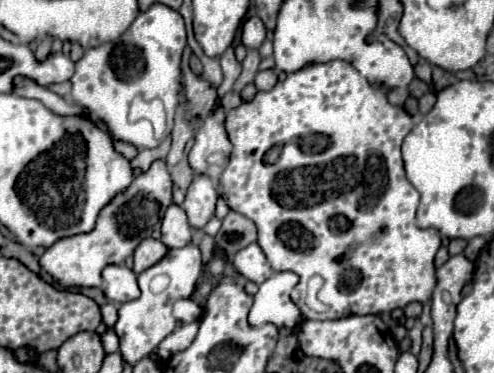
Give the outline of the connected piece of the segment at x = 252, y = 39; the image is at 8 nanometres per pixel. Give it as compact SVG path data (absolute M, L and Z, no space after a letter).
M257 16L247 18L241 26L241 32L243 32L241 40L243 40L245 48L259 48L261 42L265 40L265 26Z

